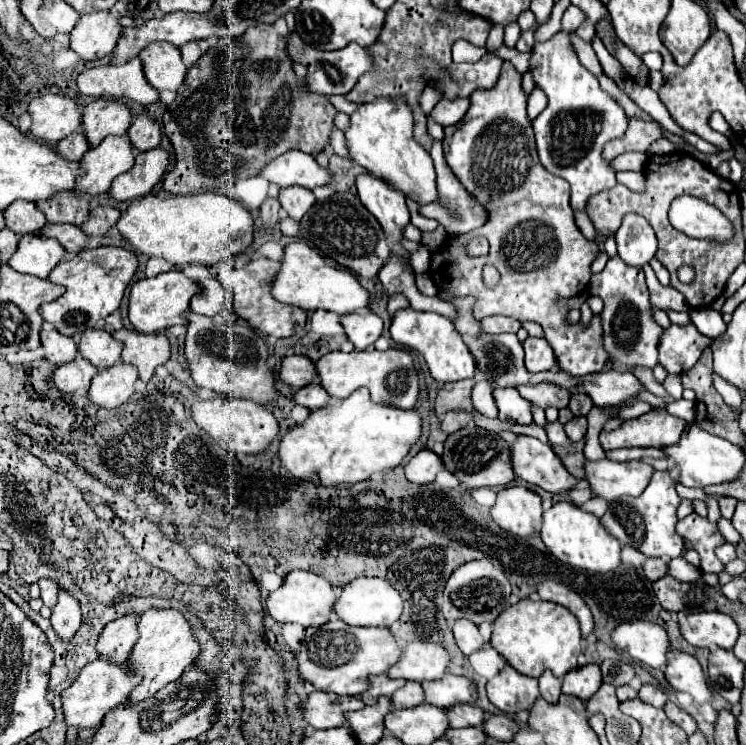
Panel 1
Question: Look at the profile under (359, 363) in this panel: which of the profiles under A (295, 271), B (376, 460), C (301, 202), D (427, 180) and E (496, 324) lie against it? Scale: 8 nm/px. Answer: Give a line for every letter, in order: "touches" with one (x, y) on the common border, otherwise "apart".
A: apart
B: touches (372, 399)
C: apart
D: apart
E: apart

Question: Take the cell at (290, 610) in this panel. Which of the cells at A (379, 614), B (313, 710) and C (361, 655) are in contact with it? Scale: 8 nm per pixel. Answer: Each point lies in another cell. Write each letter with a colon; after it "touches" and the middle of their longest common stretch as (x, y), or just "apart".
A: touches (335, 603)
B: apart
C: touches (321, 625)

